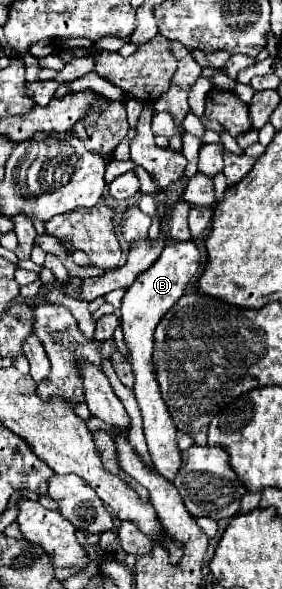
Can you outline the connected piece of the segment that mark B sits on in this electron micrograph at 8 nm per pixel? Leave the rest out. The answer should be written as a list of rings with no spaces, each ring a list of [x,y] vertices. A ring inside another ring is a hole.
[[[166,236],[160,258],[144,274],[136,278],[136,282],[126,290],[122,298],[122,332],[124,332],[126,350],[128,350],[128,362],[134,374],[134,396],[142,410],[148,452],[150,452],[154,468],[170,482],[174,480],[174,474],[180,468],[180,450],[176,446],[176,426],[162,400],[160,384],[154,374],[152,352],[154,352],[154,330],[158,322],[186,294],[188,284],[194,280],[194,276],[198,274],[202,266],[200,250],[196,246],[182,246],[182,244],[184,242],[178,242]]]

